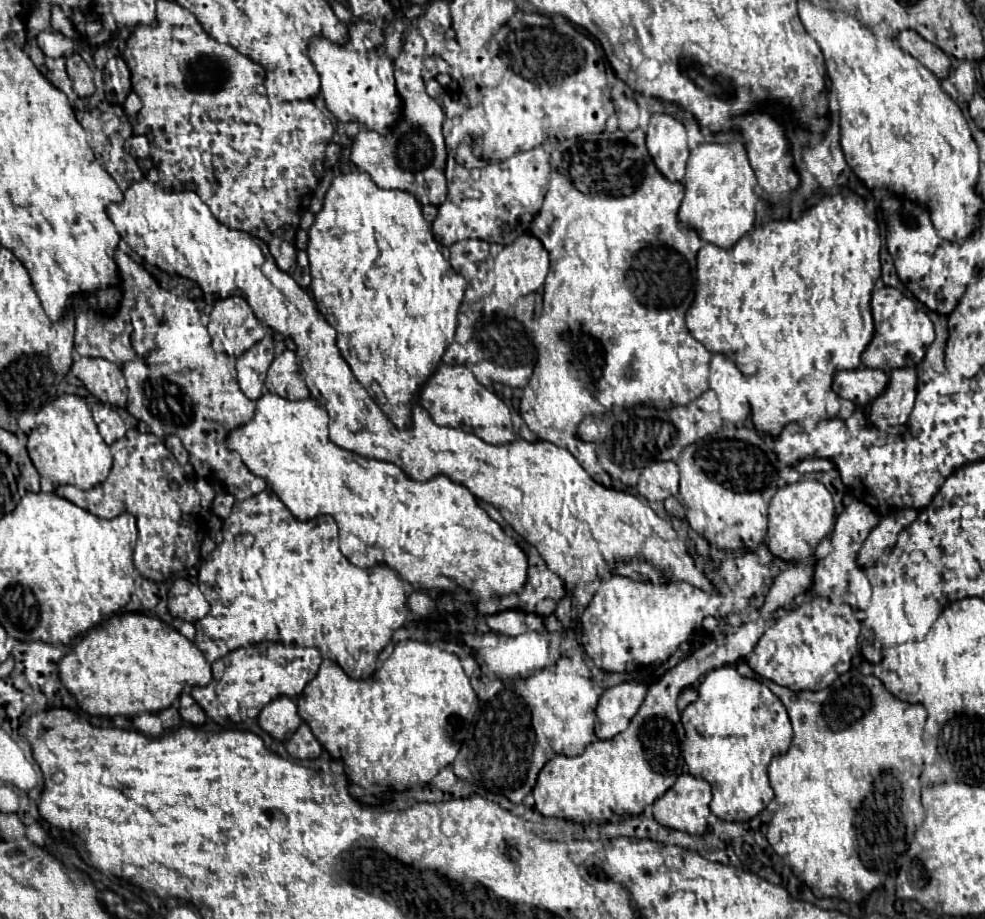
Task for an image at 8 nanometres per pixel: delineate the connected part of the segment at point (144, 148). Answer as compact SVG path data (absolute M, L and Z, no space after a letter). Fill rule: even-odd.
M133 135L131 139L127 139L127 143L125 143L125 147L129 149L129 151L133 151L135 155L149 155L149 151L151 151L151 141L145 137L145 135Z

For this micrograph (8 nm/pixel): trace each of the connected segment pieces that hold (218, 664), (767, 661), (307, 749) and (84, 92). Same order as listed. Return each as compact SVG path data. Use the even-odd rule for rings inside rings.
M275 641L255 643L215 659L211 663L213 679L203 687L191 687L191 695L215 723L235 723L243 717L259 715L261 707L277 695L301 695L303 687L315 677L321 661L323 655L317 647Z
M809 599L793 609L781 609L771 617L763 637L747 657L747 663L755 673L791 691L823 689L837 675L849 671L853 659L851 651L859 633L861 623L849 603L831 607L823 603L823 599ZM769 643L773 643L773 649L769 649Z
M301 723L299 729L287 741L287 751L297 759L315 759L323 753L319 739L313 735L309 723Z
M75 53L75 61L67 61L67 75L79 97L87 97L93 93L93 73L79 53Z

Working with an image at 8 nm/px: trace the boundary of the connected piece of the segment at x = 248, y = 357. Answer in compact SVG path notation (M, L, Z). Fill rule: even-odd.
M269 337L257 341L253 347L243 351L237 357L237 383L239 389L251 399L257 401L263 389L263 377L273 359L273 341Z

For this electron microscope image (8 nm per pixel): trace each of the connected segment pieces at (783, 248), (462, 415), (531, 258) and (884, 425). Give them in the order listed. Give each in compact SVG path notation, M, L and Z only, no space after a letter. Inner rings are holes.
M827 195L827 197L821 197L817 203L813 203L799 219L769 221L765 225L753 227L751 233L745 233L737 243L733 243L729 247L717 247L717 245L705 243L699 249L699 253L697 253L697 295L685 315L685 323L687 323L687 329L691 331L691 335L697 341L701 341L709 351L731 355L741 365L741 369L747 377L747 383L749 383L747 399L751 403L751 419L753 419L753 425L757 431L763 431L769 435L779 435L779 431L787 423L821 421L821 419L839 415L841 397L831 389L831 383L833 383L831 377L839 369L851 369L851 367L861 365L861 353L865 351L865 345L873 333L869 293L881 276L880 251L884 244L878 232L876 218L869 215L861 203L857 203L845 195Z
M441 365L419 393L419 403L429 411L437 425L475 431L485 443L509 443L515 439L511 431L511 410L504 400L487 387L479 385L473 371L463 365Z
M519 235L511 245L503 247L497 257L493 259L493 293L499 297L499 299L505 299L509 303L515 303L517 299L521 297L527 297L535 291L541 289L543 281L545 281L545 275L549 271L549 253L547 249L531 235Z
M909 367L893 369L887 387L873 399L869 420L879 429L901 433L915 405L917 373Z

